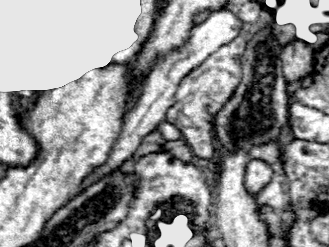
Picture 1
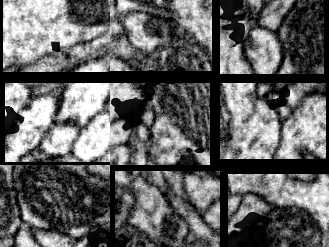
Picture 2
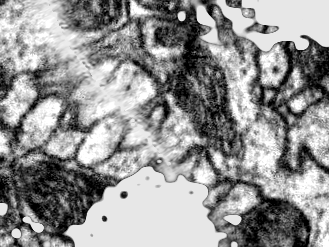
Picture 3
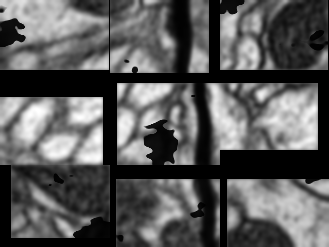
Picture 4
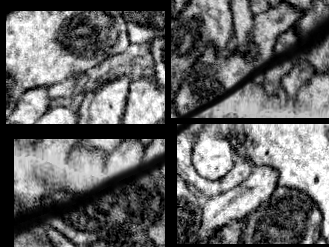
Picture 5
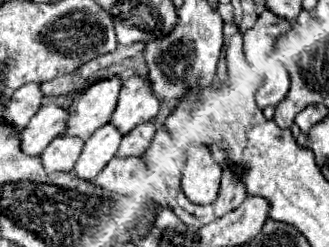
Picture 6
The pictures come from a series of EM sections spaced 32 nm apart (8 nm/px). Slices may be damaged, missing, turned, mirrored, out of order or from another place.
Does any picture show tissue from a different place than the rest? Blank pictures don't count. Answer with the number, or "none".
1

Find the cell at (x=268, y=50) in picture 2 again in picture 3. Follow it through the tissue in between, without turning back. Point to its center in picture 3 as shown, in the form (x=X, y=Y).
(x=273, y=61)

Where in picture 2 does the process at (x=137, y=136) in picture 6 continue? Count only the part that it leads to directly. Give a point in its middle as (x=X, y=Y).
(x=118, y=133)

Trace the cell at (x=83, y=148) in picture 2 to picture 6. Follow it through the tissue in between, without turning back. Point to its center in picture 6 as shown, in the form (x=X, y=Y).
(x=102, y=148)

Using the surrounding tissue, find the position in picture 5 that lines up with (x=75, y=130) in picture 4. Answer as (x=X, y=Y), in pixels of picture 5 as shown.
(x=94, y=155)

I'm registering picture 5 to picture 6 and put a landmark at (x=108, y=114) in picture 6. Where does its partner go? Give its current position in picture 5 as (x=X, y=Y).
(x=122, y=114)

